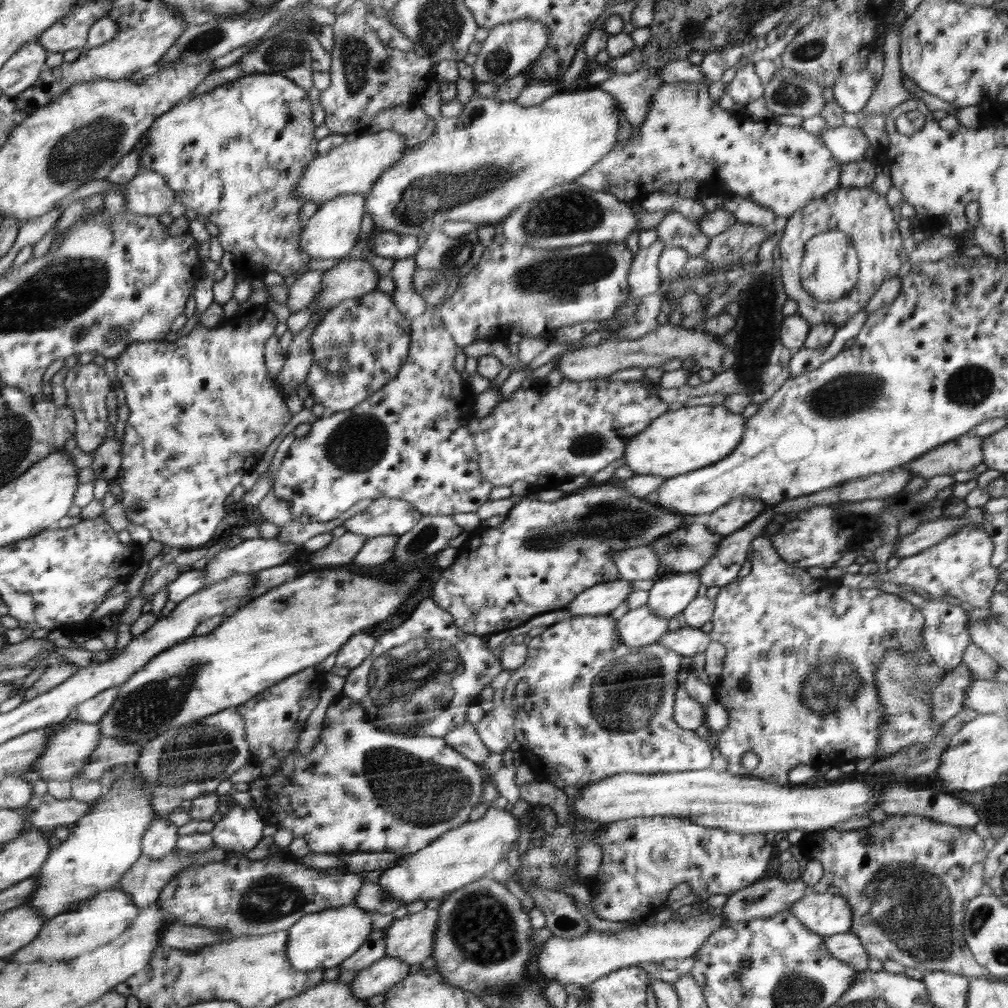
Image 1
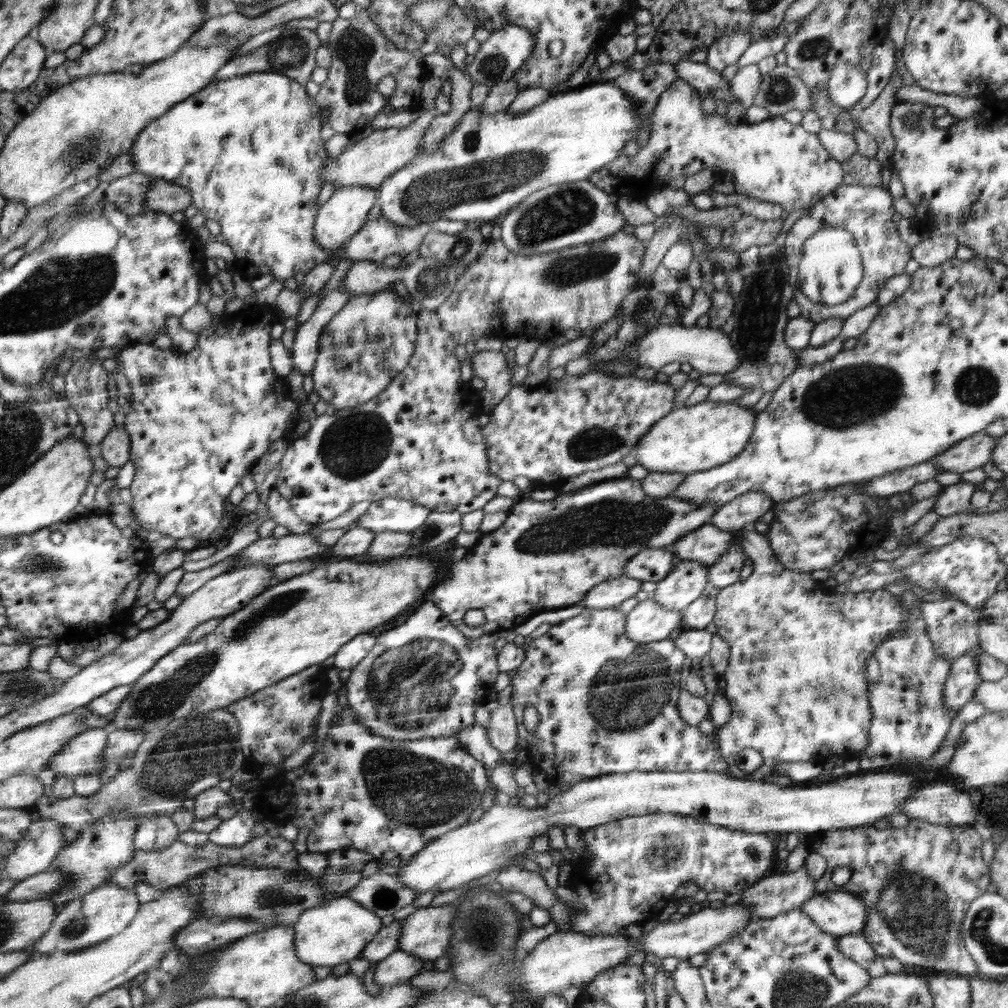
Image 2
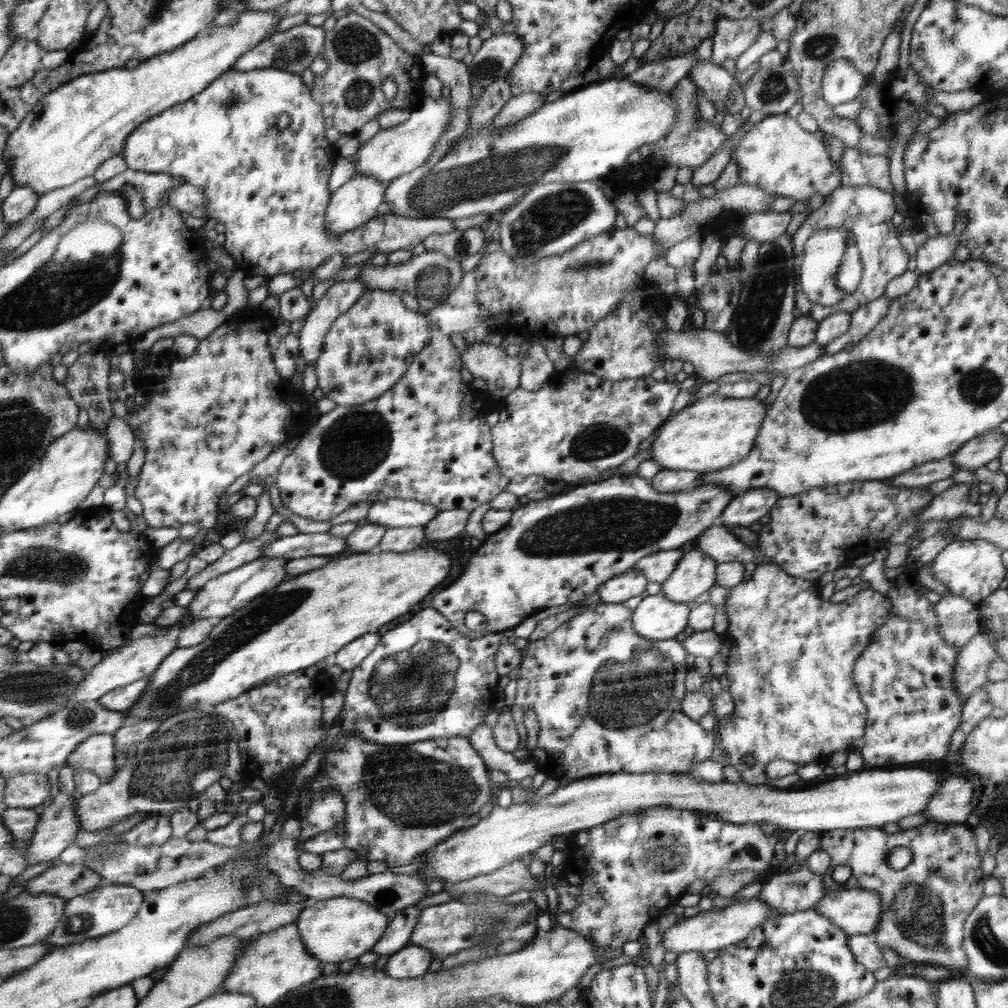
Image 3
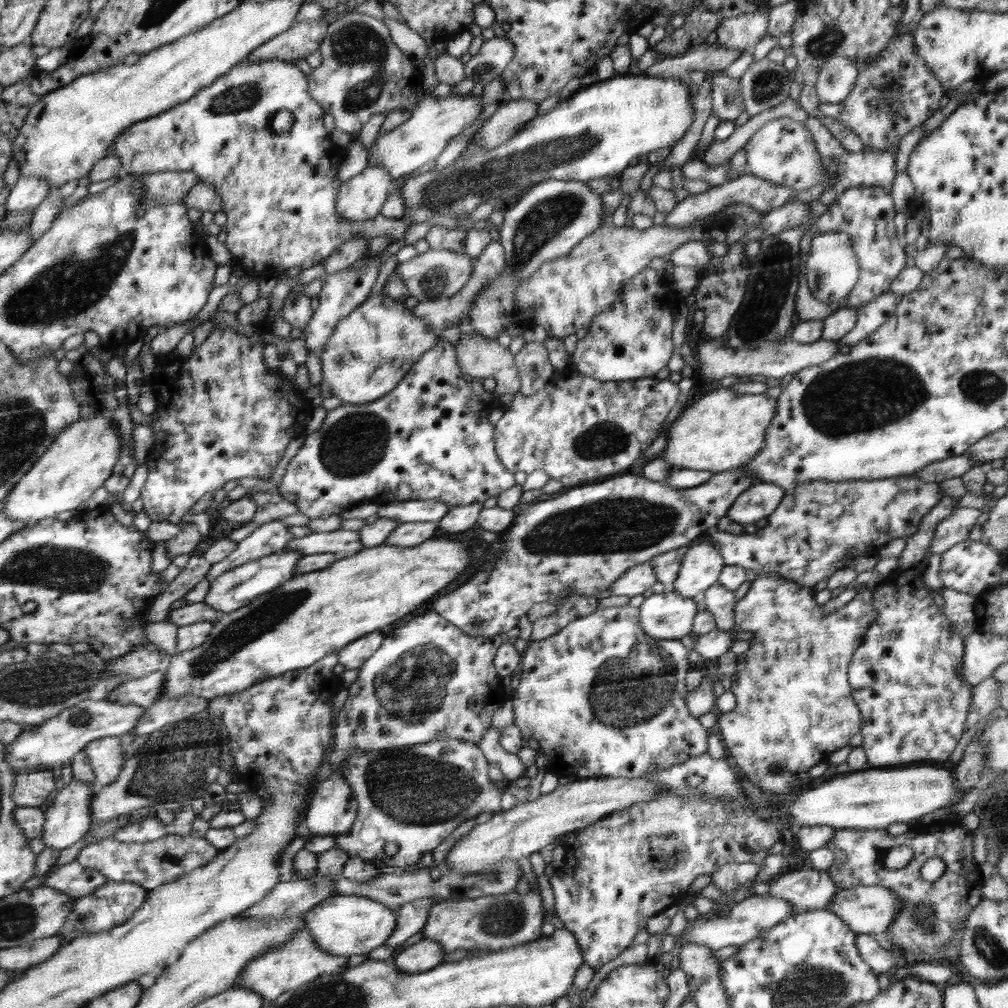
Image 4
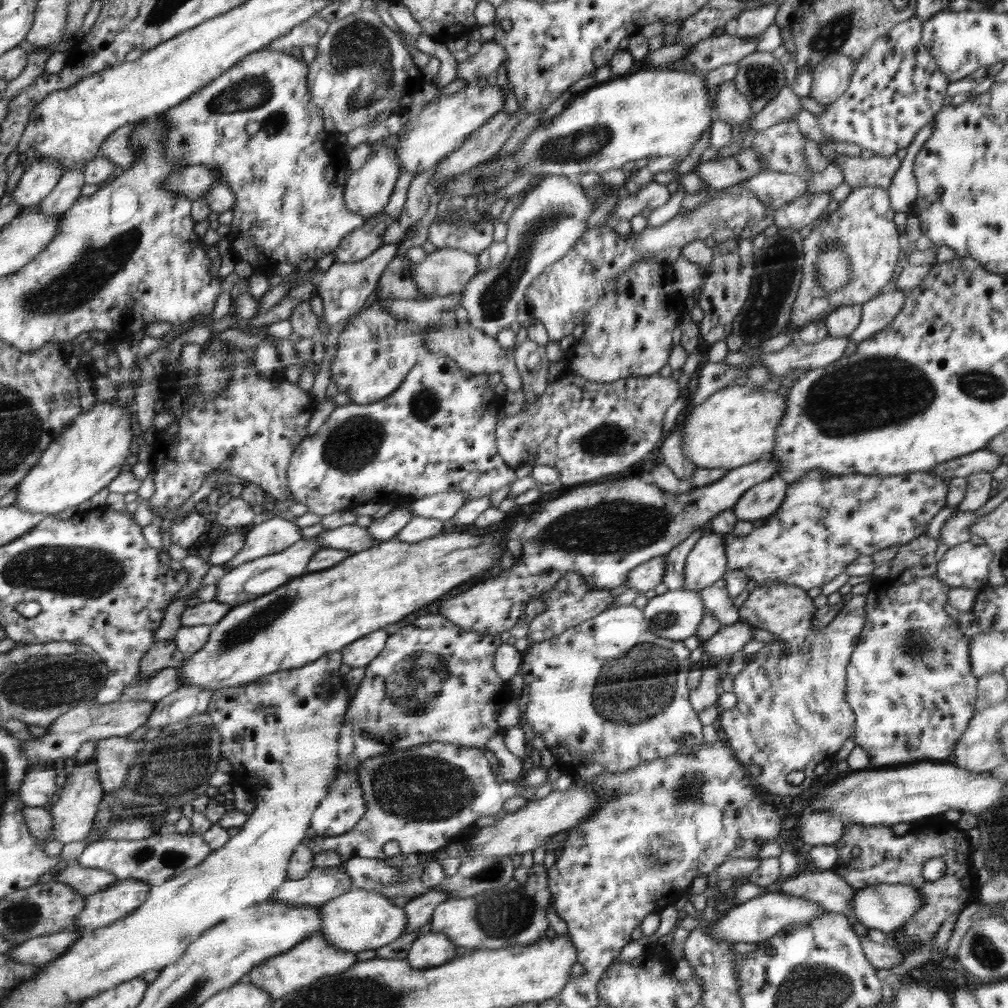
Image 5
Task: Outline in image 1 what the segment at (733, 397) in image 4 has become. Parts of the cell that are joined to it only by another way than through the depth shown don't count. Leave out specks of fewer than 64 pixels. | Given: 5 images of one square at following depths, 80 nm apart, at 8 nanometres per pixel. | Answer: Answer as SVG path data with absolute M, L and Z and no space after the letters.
M719 406L683 407L655 418L624 446L624 465L636 475L657 475L668 479L700 470L724 460L743 438L747 418Z

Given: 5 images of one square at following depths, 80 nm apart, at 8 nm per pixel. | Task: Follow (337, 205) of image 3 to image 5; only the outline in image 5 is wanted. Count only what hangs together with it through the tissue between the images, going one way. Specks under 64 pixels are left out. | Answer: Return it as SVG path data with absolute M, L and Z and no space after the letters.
M387 140L383 143L383 147L373 153L361 170L356 170L347 176L343 190L347 208L367 218L382 211L388 204L394 184L402 171L403 164L399 164L398 148L395 148L390 140Z

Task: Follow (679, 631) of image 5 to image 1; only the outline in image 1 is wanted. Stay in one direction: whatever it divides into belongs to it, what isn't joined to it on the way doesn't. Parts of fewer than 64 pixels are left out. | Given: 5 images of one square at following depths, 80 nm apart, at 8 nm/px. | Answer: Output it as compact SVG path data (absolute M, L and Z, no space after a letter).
M648 604L626 612L618 620L618 631L624 644L636 647L646 647L659 640L668 632L670 618L664 618L652 613Z

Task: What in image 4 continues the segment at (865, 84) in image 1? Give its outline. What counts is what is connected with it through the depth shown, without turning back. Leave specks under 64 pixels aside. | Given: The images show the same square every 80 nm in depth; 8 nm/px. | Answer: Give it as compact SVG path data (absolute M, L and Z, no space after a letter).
M829 57L821 66L816 90L821 103L836 104L853 91L859 70L852 59Z

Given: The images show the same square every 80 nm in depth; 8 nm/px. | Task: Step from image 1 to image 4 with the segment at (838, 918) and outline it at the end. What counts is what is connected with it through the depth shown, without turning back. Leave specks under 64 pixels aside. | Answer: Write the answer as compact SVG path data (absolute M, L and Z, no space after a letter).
M860 886L836 892L829 911L846 923L852 932L884 934L905 900L882 886Z

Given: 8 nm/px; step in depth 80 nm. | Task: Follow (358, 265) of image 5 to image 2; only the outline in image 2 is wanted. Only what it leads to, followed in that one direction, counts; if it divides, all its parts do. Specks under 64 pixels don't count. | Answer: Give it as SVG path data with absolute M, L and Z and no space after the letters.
M341 286L326 293L310 318L297 328L291 350L294 371L300 371L303 377L313 372L324 331L352 296Z

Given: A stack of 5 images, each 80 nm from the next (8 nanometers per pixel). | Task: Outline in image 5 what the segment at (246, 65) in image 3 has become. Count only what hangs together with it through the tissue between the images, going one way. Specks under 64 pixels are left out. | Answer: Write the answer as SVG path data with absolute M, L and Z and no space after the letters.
M316 15L311 16L302 24L294 26L290 32L283 34L280 38L276 38L276 40L272 40L266 47L276 52L290 53L292 50L296 50L296 48L303 50L309 44L317 46L329 24L330 22L323 18L318 18Z

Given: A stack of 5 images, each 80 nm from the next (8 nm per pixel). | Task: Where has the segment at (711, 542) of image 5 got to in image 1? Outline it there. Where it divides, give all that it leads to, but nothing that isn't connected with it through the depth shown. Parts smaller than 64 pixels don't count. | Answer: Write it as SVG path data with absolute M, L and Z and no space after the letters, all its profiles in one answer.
M676 572L662 576L648 590L648 609L664 618L672 618L682 613L700 588L699 573Z

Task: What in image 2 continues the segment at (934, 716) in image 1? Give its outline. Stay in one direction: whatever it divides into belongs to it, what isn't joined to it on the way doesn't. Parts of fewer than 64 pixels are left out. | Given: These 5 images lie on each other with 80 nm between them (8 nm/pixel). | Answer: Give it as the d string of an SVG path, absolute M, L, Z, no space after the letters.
M977 644L962 656L954 659L943 688L943 704L954 712L970 702L976 689L984 681L977 671L977 656L983 648Z

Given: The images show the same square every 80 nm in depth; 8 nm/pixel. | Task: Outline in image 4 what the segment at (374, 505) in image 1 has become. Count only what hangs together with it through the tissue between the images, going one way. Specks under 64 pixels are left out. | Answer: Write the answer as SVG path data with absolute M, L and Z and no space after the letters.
M408 500L380 503L377 514L379 518L397 518L400 522L436 522L452 506L441 500Z

